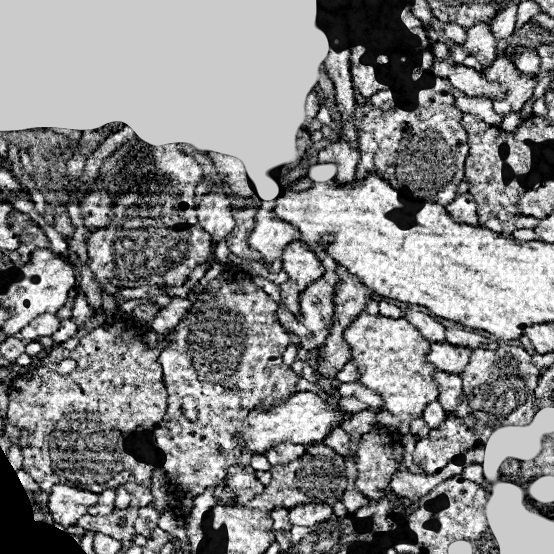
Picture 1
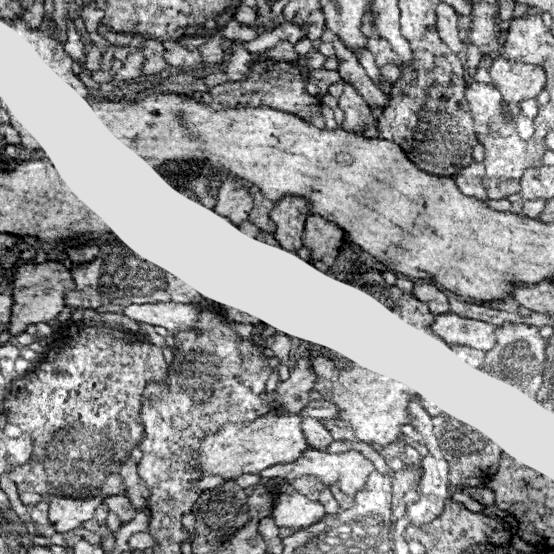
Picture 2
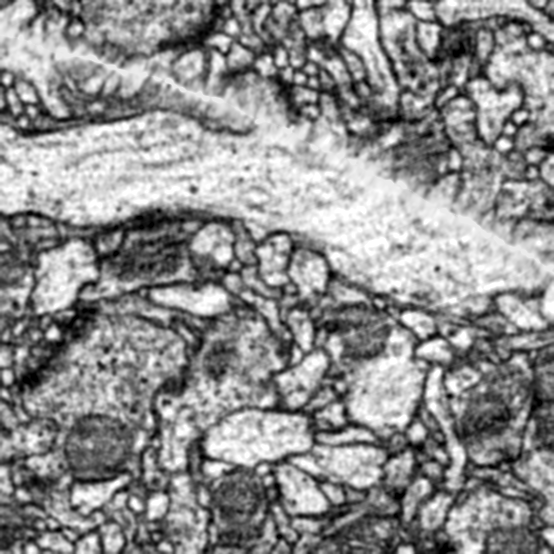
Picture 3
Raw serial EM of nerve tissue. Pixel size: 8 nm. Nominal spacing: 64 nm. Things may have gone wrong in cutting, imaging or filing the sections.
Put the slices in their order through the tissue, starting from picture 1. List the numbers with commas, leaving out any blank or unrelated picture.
1, 2, 3

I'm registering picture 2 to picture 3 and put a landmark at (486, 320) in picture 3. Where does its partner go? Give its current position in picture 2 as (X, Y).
(492, 297)

